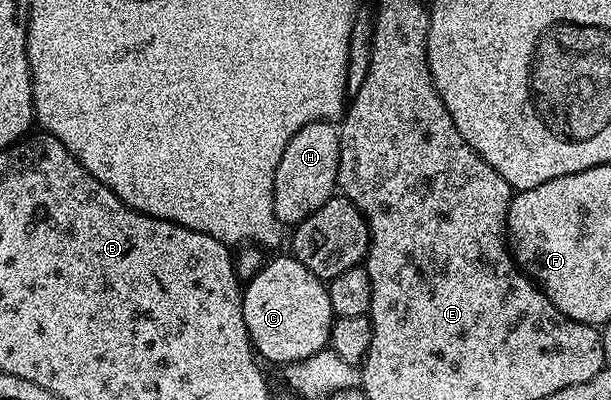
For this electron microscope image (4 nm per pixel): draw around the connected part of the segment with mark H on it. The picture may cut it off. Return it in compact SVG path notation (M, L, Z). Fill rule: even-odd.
M331 121L312 122L300 129L292 142L288 142L280 166L276 166L274 209L279 222L284 226L297 226L301 220L320 210L320 206L335 195L339 166L340 132Z

